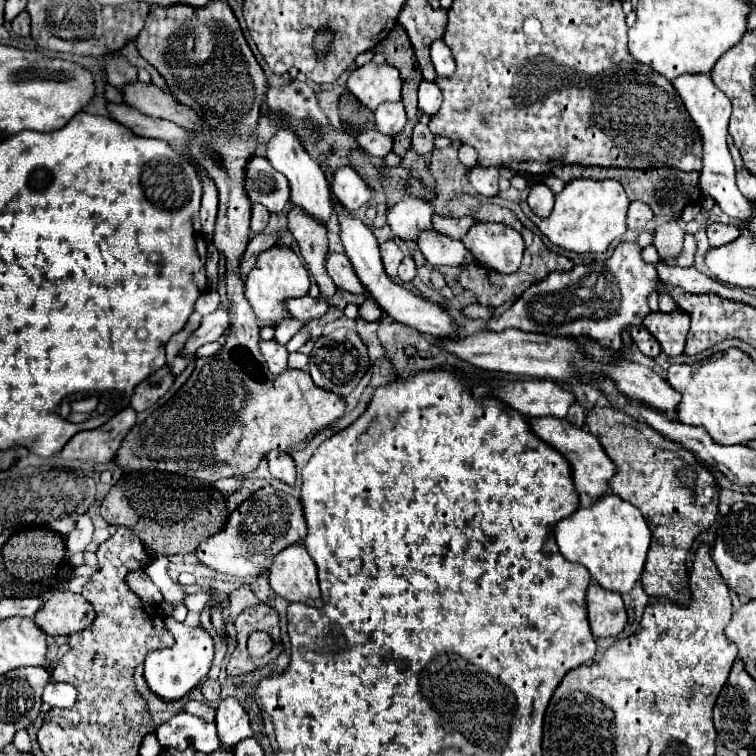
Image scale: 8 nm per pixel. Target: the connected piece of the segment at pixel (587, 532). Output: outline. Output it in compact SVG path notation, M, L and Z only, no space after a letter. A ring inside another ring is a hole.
M605 493L593 505L579 507L573 515L561 519L555 525L555 539L563 557L585 565L603 589L629 593L641 577L651 543L651 531L637 507L625 503L615 493Z

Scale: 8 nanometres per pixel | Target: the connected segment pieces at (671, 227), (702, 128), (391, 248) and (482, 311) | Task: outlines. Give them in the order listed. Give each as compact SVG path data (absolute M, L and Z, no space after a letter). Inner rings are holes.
M669 221L669 223L663 223L655 233L653 233L653 247L657 249L659 257L665 261L665 259L671 259L671 257L677 257L683 249L683 229L675 223L675 221Z
M681 75L673 81L673 87L677 89L687 113L691 115L693 123L697 125L699 137L701 137L701 147L703 147L703 169L701 169L701 179L699 187L703 195L713 197L723 213L737 221L745 221L751 215L751 203L741 195L735 183L735 165L727 147L727 123L731 117L731 101L721 93L709 75Z
M387 241L381 245L381 259L383 259L383 265L385 265L385 271L391 279L397 277L397 267L401 265L401 259L403 259L403 253L399 249L399 245L395 241Z
M469 305L465 309L465 315L471 319L491 319L491 309L483 305Z

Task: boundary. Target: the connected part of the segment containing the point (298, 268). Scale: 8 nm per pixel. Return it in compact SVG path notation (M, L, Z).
M275 245L257 257L255 267L249 271L249 277L245 279L245 297L251 303L253 313L263 321L271 321L271 327L275 327L281 321L289 319L289 313L285 313L285 301L289 297L307 295L309 287L311 287L309 273L301 265L295 251L289 247Z

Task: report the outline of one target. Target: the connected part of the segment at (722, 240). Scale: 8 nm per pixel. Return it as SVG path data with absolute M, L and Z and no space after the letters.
M713 223L713 225L707 227L707 237L709 237L709 245L711 245L711 247L733 243L739 235L741 235L741 231L739 231L739 227L735 227L735 225Z

